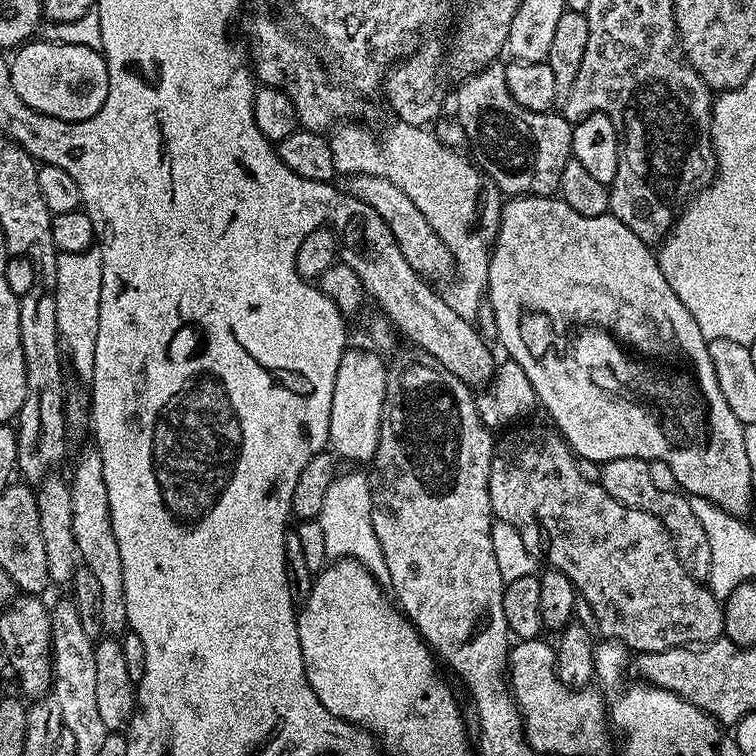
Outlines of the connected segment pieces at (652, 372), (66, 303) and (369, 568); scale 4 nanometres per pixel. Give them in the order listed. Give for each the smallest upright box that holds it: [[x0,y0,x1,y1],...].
[[486,195,754,517],[54,246,102,382],[317,472,391,585]]

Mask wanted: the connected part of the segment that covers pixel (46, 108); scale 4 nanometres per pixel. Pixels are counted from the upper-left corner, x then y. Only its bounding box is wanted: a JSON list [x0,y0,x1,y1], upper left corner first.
[10,42,108,122]

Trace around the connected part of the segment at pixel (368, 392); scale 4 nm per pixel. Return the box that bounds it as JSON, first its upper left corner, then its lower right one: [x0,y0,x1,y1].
[330,346,388,462]

